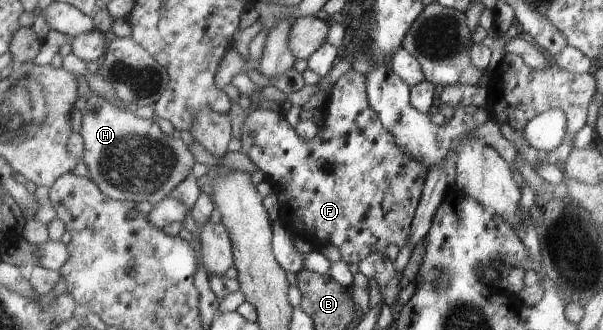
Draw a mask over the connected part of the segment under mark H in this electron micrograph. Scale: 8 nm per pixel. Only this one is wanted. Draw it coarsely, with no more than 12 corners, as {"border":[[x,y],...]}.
{"border":[[96,93],[81,159],[120,202],[156,204],[197,163],[178,134]]}

